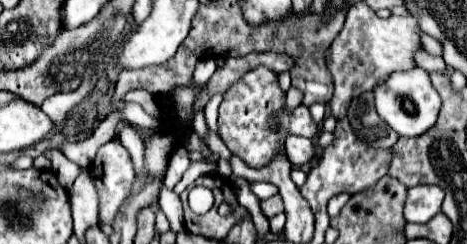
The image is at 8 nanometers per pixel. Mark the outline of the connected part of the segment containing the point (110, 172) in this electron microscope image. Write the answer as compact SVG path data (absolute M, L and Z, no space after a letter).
M111 141L99 149L93 161L93 179L99 193L99 221L113 223L135 179L131 155L121 143Z

